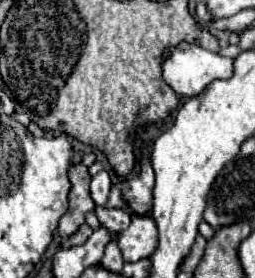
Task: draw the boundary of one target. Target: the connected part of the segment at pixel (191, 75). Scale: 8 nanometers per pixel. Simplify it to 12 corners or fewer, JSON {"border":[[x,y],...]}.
{"border":[[182,42],[162,62],[164,82],[192,98],[230,78],[234,60]]}

